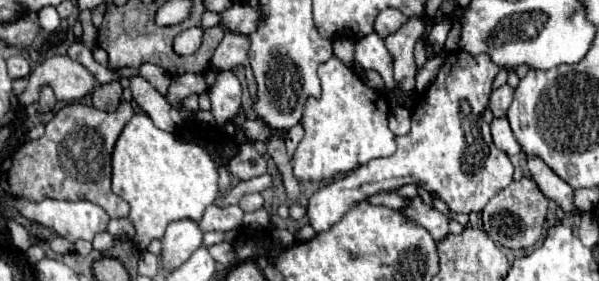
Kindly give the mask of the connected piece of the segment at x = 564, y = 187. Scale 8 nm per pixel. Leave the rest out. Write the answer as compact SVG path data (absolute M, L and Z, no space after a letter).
M529 156L527 158L527 168L531 172L531 178L537 182L539 190L549 200L553 200L565 212L573 212L575 210L575 204L573 204L573 188L565 180L561 180L541 158Z

